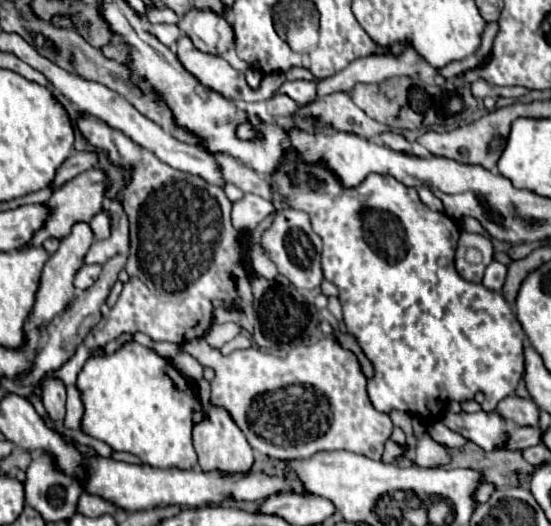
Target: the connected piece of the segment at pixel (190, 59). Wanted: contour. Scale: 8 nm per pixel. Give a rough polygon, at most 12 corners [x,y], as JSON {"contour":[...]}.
{"contour":[[186,39],[176,55],[202,85],[240,101],[264,101],[286,81],[270,73],[250,89],[244,73]]}

